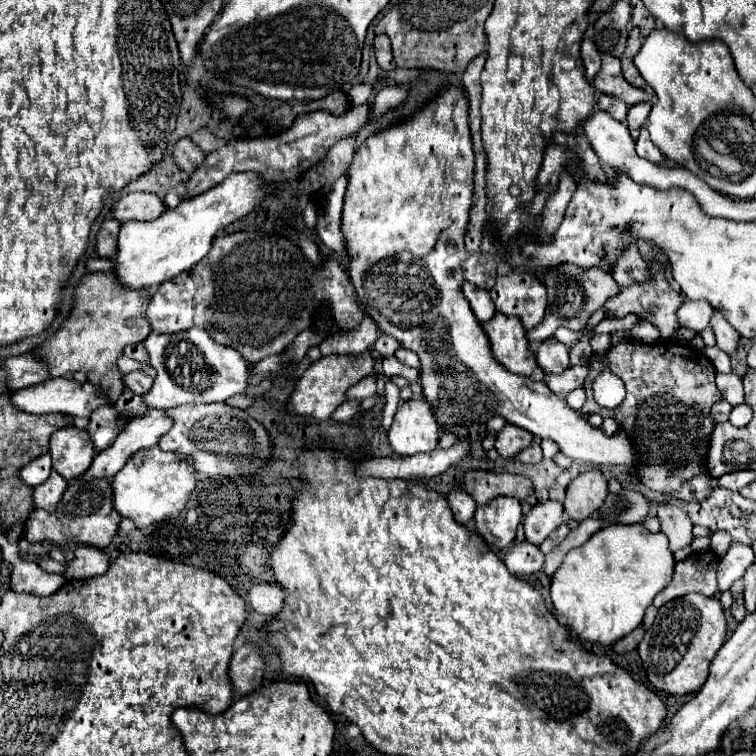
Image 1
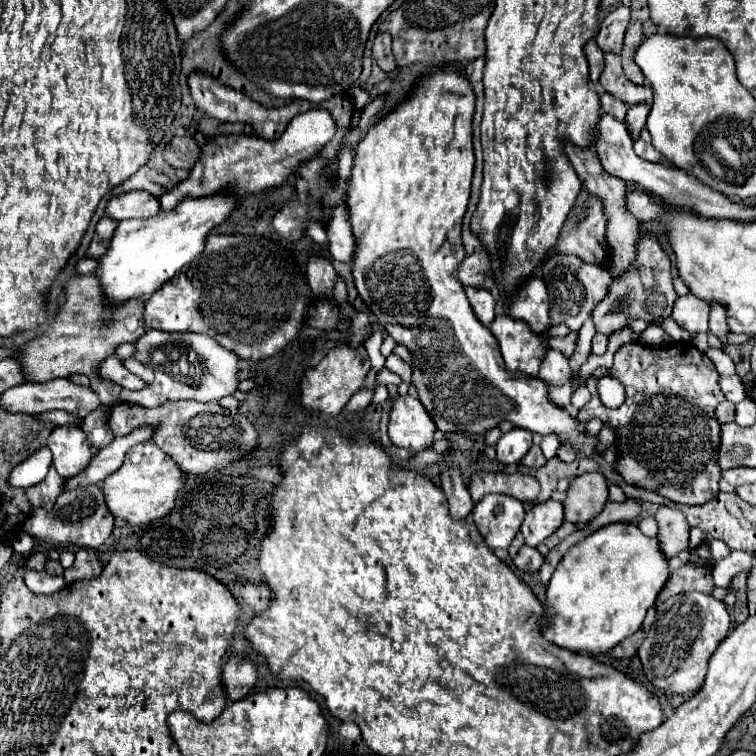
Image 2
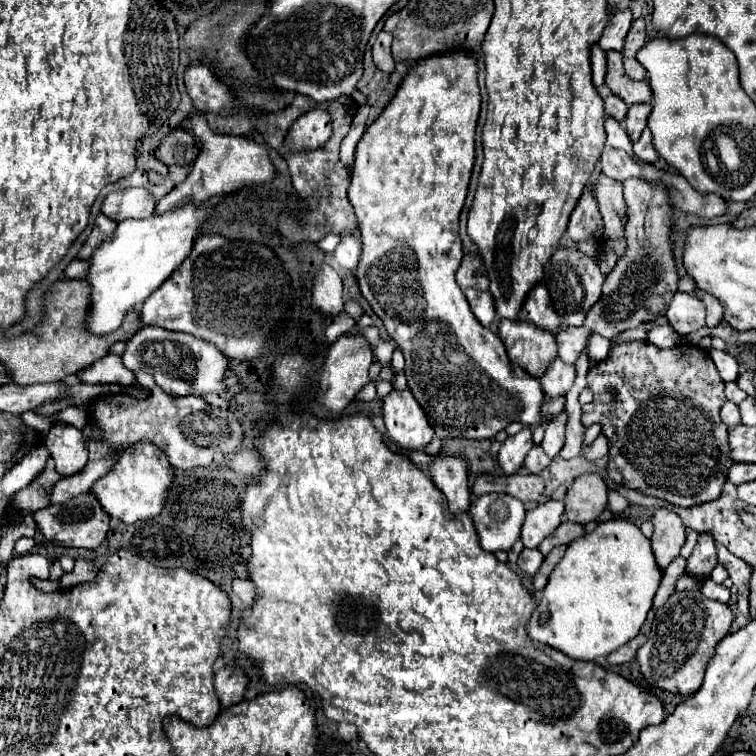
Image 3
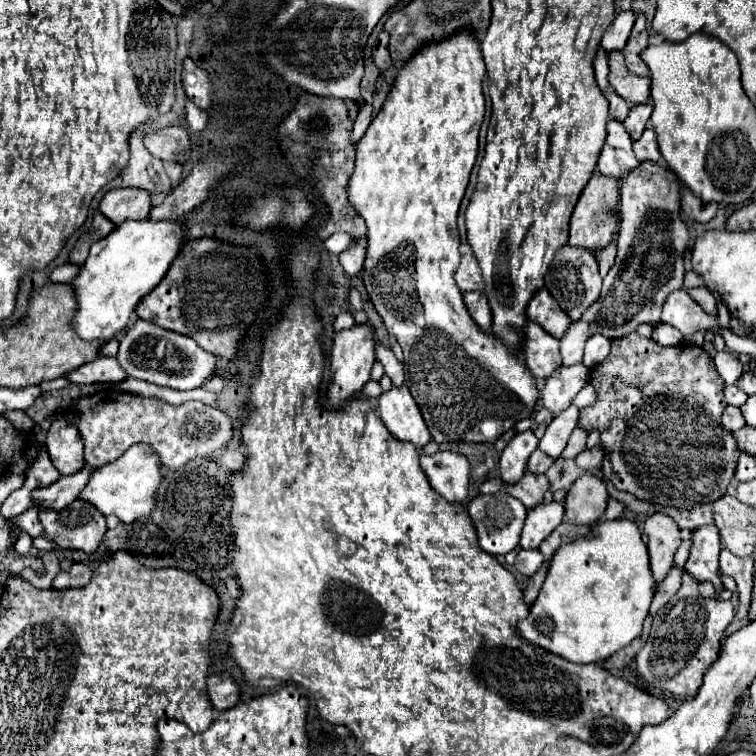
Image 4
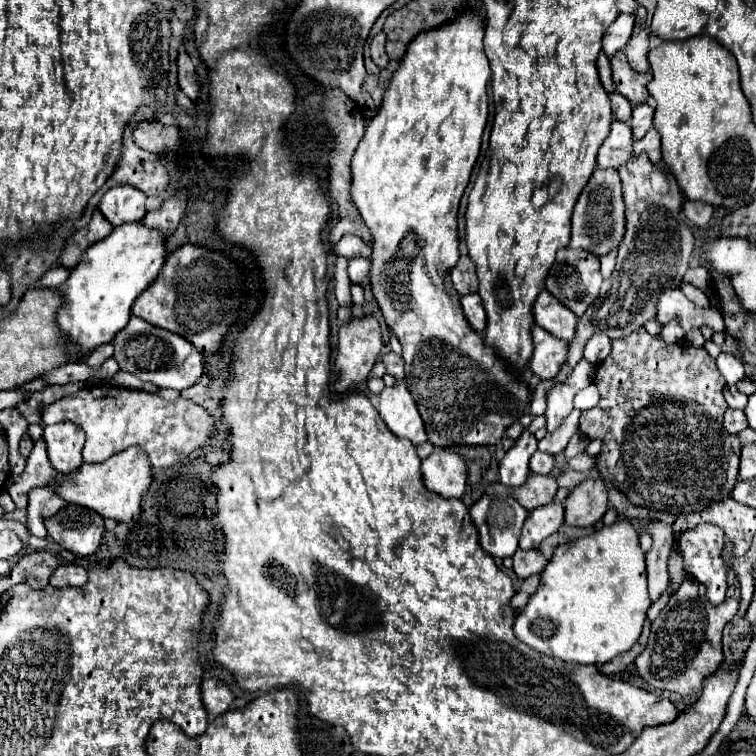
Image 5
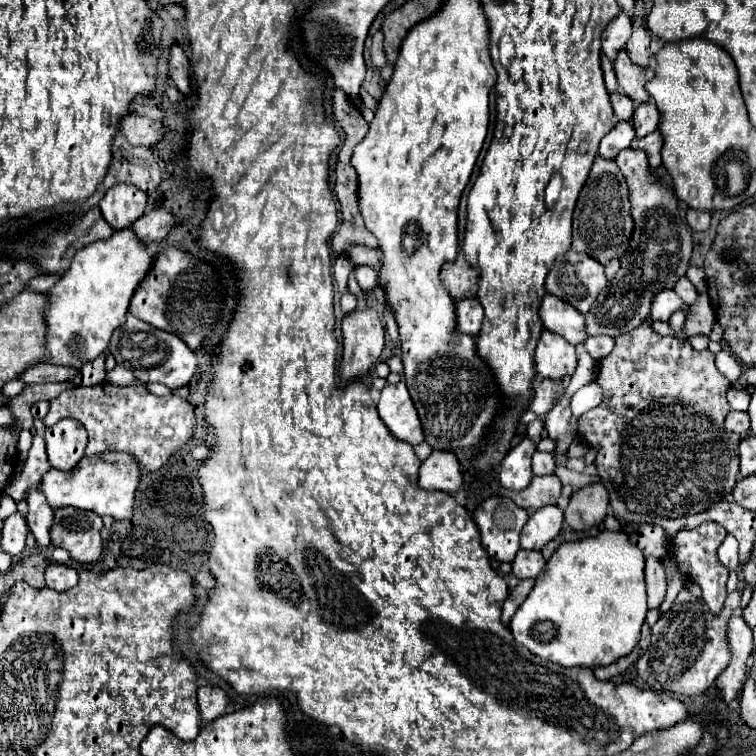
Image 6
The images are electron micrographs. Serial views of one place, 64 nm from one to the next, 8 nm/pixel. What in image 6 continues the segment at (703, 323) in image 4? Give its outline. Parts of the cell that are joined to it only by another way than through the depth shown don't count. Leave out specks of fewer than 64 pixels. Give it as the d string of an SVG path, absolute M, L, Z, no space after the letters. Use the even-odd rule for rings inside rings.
M664 290L656 296L656 300L652 302L652 314L650 320L660 320L660 322L668 322L670 316L676 310L684 310L688 312L688 304L674 292L674 290Z

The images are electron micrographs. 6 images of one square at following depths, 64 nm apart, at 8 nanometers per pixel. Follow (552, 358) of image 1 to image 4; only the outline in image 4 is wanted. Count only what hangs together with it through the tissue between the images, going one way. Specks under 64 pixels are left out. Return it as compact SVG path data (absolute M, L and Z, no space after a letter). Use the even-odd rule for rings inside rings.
M584 364L558 366L542 386L542 404L556 416L570 406L572 398L588 384L588 372Z

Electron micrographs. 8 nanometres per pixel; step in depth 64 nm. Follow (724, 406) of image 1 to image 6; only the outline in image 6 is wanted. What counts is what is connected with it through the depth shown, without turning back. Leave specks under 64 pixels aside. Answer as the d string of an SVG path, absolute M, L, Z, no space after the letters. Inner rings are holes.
M730 410L726 416L726 430L730 432L738 432L744 434L750 430L750 420L746 412L738 412L738 410Z

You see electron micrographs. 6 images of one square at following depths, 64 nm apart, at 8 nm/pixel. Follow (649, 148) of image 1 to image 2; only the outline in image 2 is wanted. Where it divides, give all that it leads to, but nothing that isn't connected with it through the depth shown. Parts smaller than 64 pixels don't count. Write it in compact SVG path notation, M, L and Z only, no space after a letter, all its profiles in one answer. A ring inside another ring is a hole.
M644 128L644 132L640 134L640 138L634 142L634 150L640 158L650 160L650 162L662 162L662 154L650 144L650 132Z

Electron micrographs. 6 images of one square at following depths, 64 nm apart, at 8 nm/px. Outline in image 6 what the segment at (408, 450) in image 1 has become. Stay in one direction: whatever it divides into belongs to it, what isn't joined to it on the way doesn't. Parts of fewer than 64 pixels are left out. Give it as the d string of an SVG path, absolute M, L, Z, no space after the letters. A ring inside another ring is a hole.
M398 382L394 386L386 384L376 408L382 422L396 438L410 444L420 444L424 440L418 412L404 382Z

